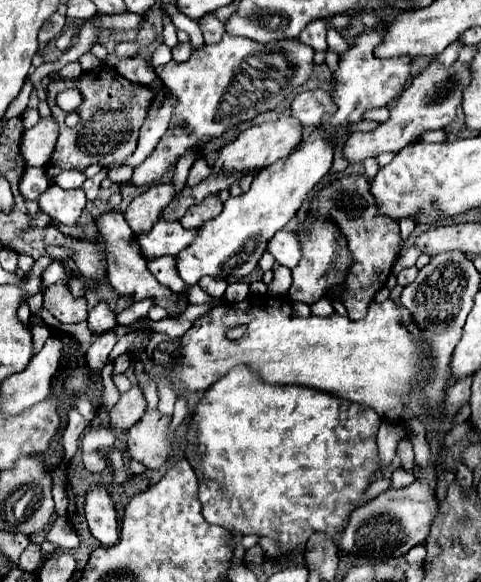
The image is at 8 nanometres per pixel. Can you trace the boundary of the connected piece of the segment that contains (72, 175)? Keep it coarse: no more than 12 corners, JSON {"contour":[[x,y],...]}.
{"contour":[[62,171],[56,185],[76,189],[84,183],[82,171]]}

